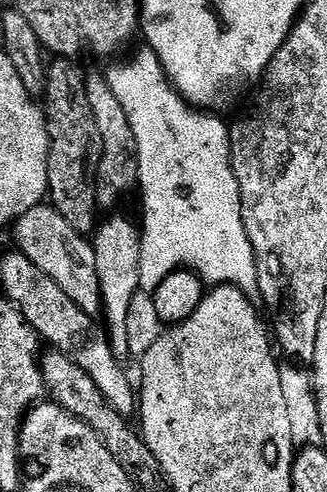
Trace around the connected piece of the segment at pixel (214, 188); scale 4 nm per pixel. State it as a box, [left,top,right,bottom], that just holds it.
[105,52,257,293]

